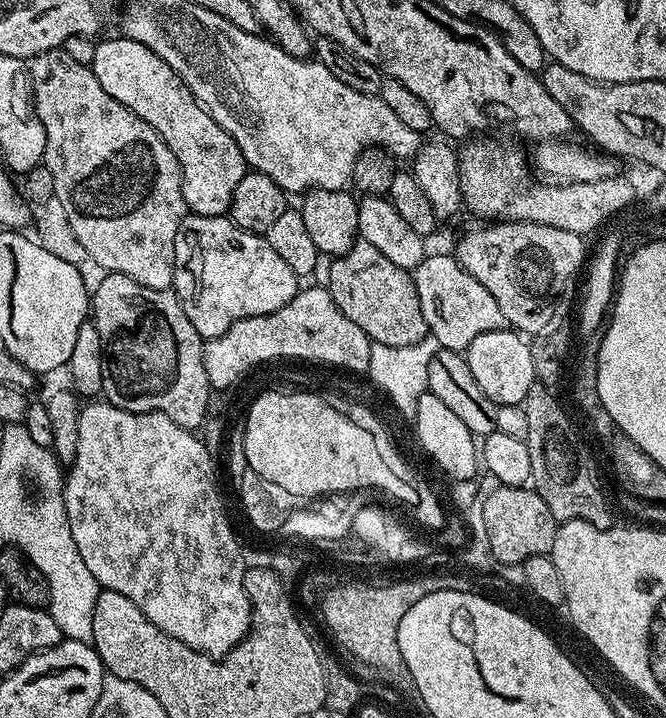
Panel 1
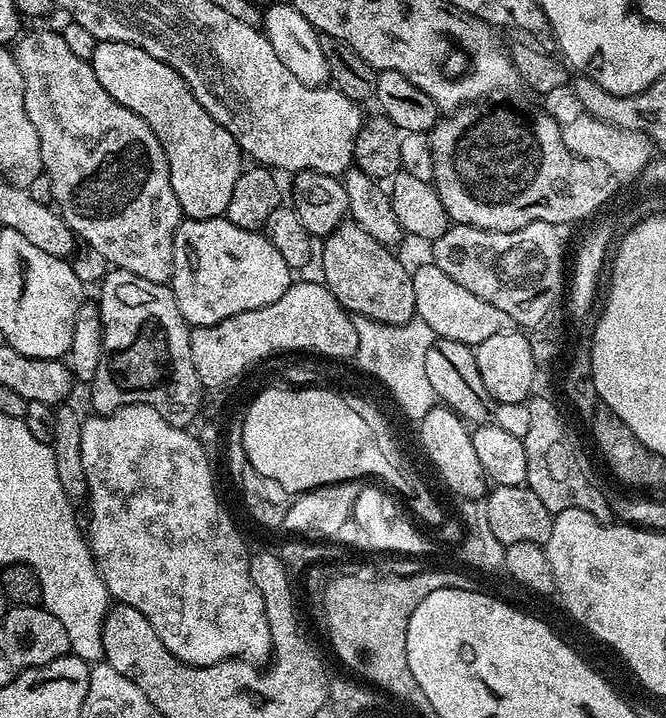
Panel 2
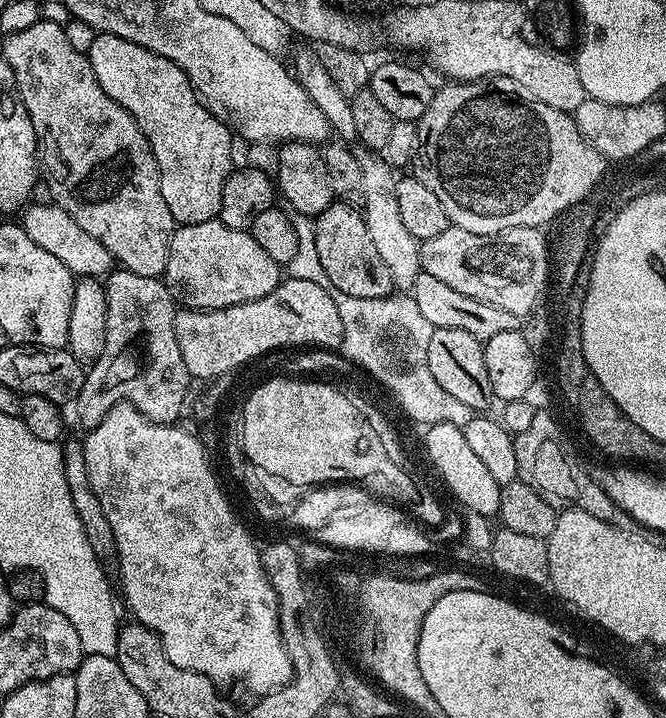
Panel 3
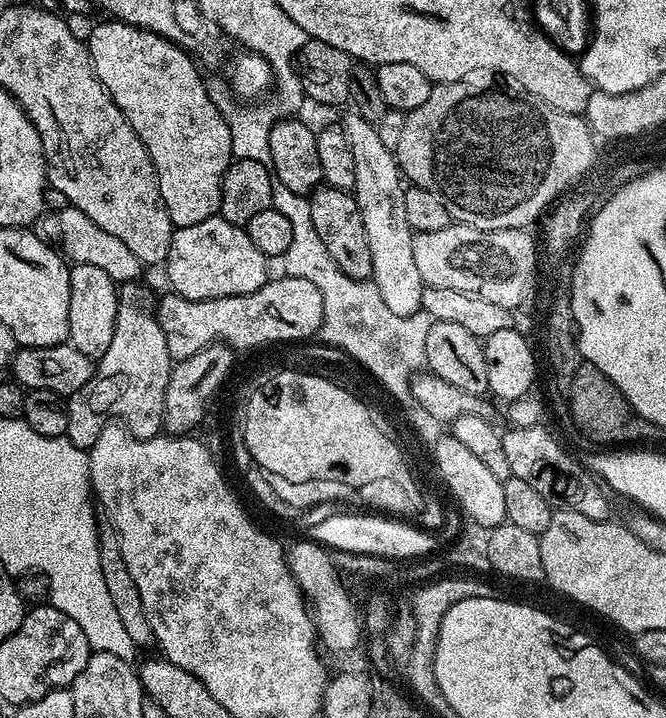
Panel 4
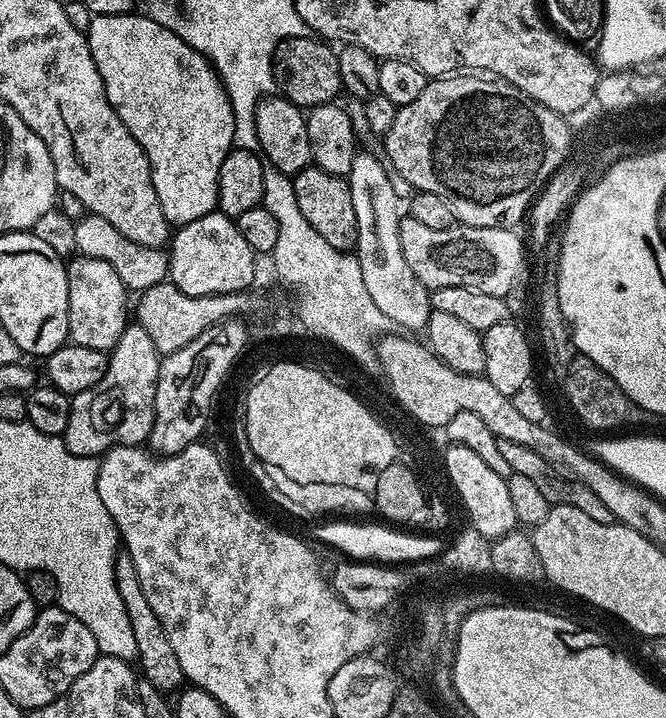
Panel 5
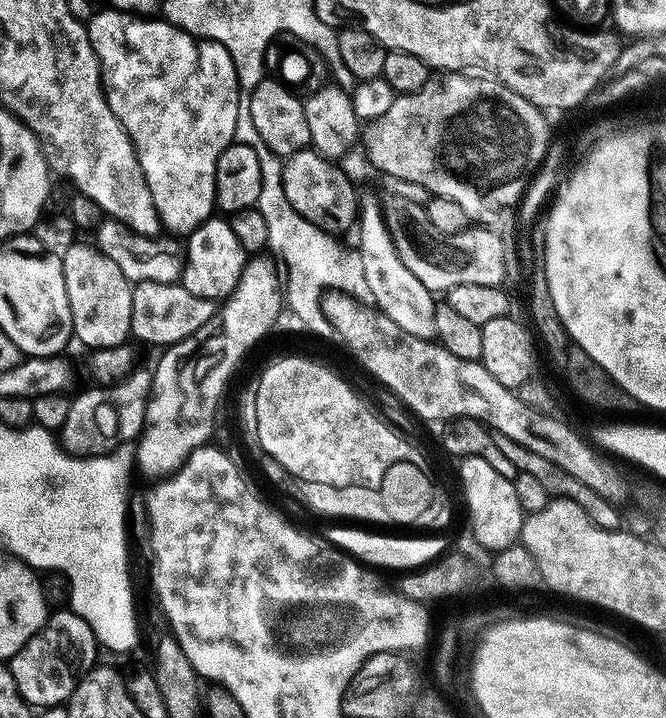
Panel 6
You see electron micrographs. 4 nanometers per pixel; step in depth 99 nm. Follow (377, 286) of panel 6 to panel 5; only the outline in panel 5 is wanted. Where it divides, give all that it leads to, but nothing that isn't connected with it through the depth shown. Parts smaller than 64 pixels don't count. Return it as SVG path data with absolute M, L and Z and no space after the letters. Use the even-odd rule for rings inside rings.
M364 150L357 151L351 172L346 179L351 187L358 226L356 256L362 266L363 282L366 283L370 298L378 310L390 318L395 327L402 326L408 332L425 329L431 312L431 293L407 265L402 252L401 239L398 236L402 201L396 196L388 178L387 165Z

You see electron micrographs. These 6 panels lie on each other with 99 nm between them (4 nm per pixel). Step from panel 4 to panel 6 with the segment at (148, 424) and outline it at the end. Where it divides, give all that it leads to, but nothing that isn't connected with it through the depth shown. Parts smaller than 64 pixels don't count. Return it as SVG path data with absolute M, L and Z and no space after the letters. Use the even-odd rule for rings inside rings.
M133 374L115 386L92 386L89 392L75 397L66 422L58 430L58 440L65 452L79 456L103 456L121 442L132 442L144 427L144 410L152 387L151 375Z

